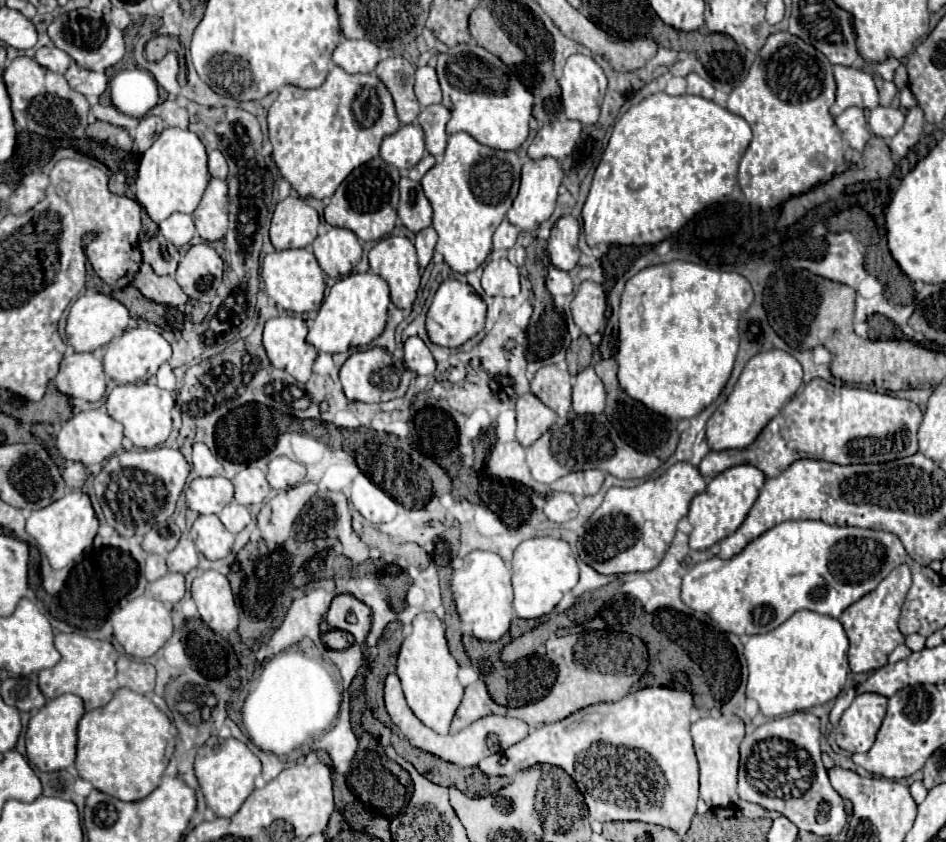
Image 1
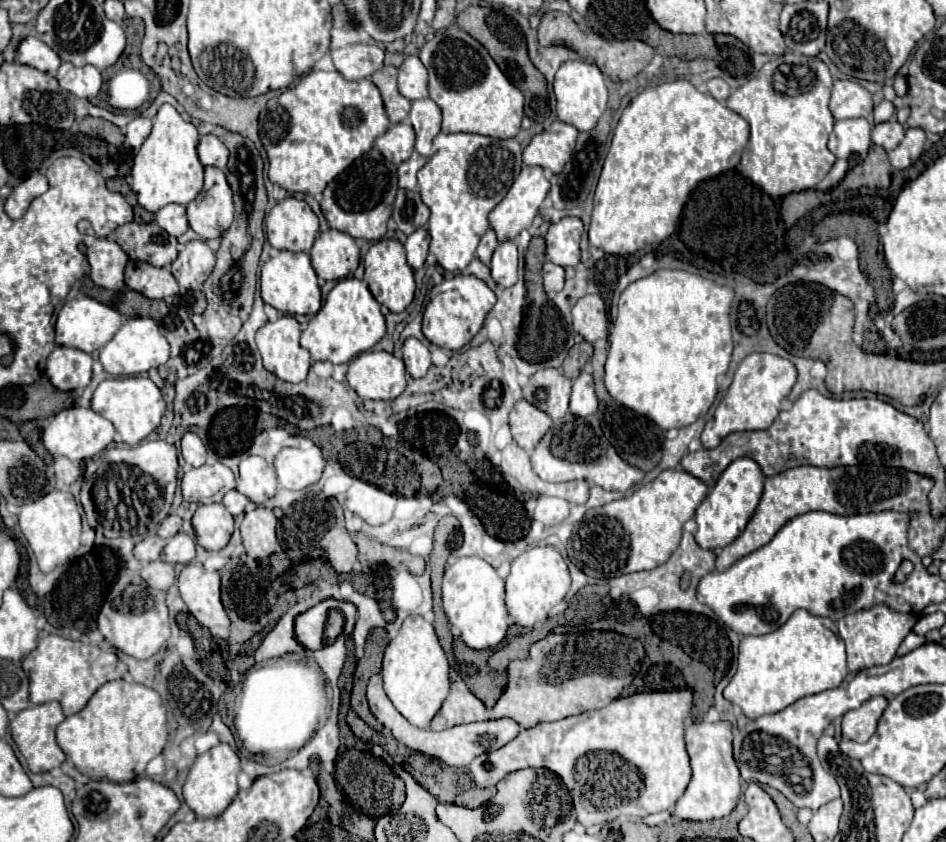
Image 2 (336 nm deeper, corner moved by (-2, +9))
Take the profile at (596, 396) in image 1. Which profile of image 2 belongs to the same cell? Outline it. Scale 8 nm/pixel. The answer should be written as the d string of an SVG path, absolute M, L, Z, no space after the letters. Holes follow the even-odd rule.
M585 370L579 374L579 378L573 380L573 392L571 392L569 410L575 416L589 416L589 414L597 412L597 394L595 394L593 378Z

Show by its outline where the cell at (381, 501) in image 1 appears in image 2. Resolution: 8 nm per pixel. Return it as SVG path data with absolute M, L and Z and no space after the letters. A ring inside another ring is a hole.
M363 480L353 482L345 500L345 506L371 526L385 524L393 516L395 504L397 504L395 494L389 494Z

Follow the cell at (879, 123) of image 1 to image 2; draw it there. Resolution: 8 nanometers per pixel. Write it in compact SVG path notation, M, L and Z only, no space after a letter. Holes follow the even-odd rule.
M887 120L887 122L879 122L873 126L873 142L883 146L887 152L893 150L901 140L903 140L903 126L897 120Z

